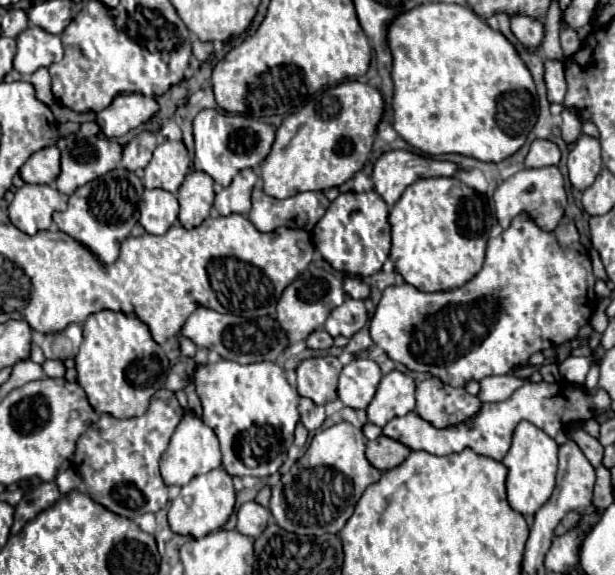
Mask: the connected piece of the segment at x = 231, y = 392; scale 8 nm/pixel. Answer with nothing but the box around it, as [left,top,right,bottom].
[195,359,299,477]

